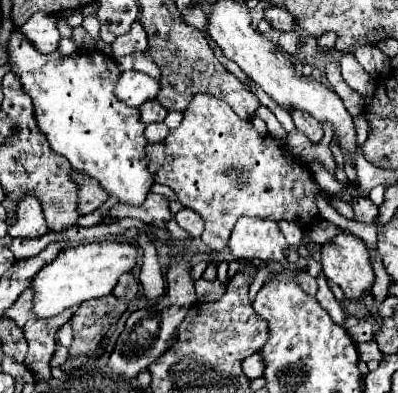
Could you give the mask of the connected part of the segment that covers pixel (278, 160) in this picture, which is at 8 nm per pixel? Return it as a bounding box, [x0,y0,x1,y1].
[145,95,319,253]

